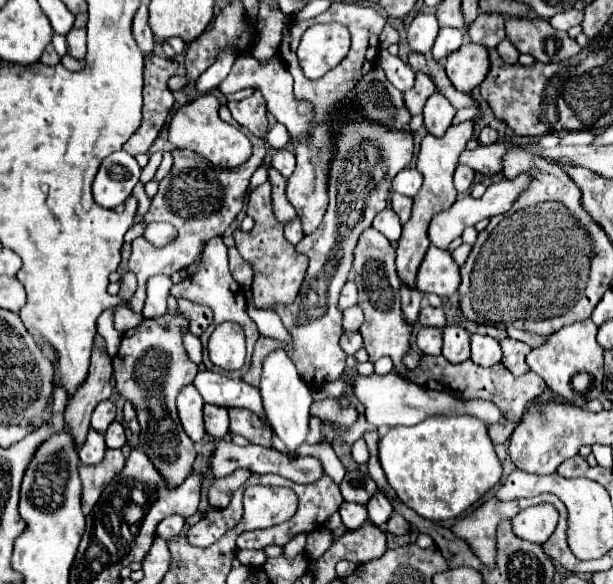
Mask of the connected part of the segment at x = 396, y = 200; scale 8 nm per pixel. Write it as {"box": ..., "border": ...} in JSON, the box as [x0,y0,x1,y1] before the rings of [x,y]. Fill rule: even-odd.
{"box":[392,193,412,225],"border":[[[394,193],[394,195],[392,195],[392,209],[398,213],[400,223],[404,225],[404,223],[410,219],[410,211],[412,211],[412,199],[410,199],[410,197],[404,197],[404,195]]]}

